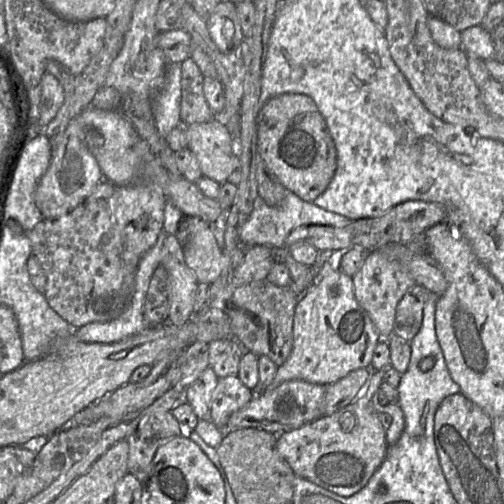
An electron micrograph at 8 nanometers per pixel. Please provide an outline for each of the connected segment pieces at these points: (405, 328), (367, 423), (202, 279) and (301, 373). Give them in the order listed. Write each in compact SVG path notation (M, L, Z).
M419 285L410 287L396 307L395 320L392 334L409 343L419 331L424 304L430 293Z
M371 371L362 393L346 407L277 435L276 450L296 476L344 497L366 486L405 426L404 414L398 404L380 406L377 403L377 391L385 371Z
M184 217L182 227L187 230L187 239L183 247L185 263L195 274L198 283L210 285L215 282L222 272L223 252L215 238L213 225L197 217Z
M340 269L320 275L316 282L298 299L293 318L293 345L288 359L277 367L273 381L267 388L274 389L290 380L330 385L360 368L371 368L374 349L382 341L368 314L355 299L352 278Z

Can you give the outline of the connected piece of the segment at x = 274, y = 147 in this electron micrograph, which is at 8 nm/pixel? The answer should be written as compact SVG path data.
M298 93L269 99L257 115L257 146L265 165L287 190L313 203L329 186L337 168L337 149L315 101Z

